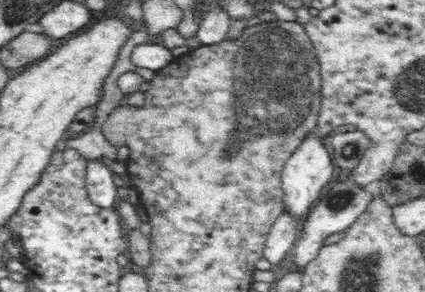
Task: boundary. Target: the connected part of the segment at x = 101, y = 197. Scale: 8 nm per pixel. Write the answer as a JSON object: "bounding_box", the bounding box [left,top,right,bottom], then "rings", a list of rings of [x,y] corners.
{"bounding_box":[85,158,131,207],"rings":[[[104,158],[88,160],[85,184],[92,203],[100,207],[117,205],[117,187],[114,184],[114,176],[116,175],[122,177],[128,186],[130,185],[131,178],[128,174],[124,173],[124,175],[121,175],[121,173],[115,173],[115,171],[110,169],[110,166],[106,166]]]}

